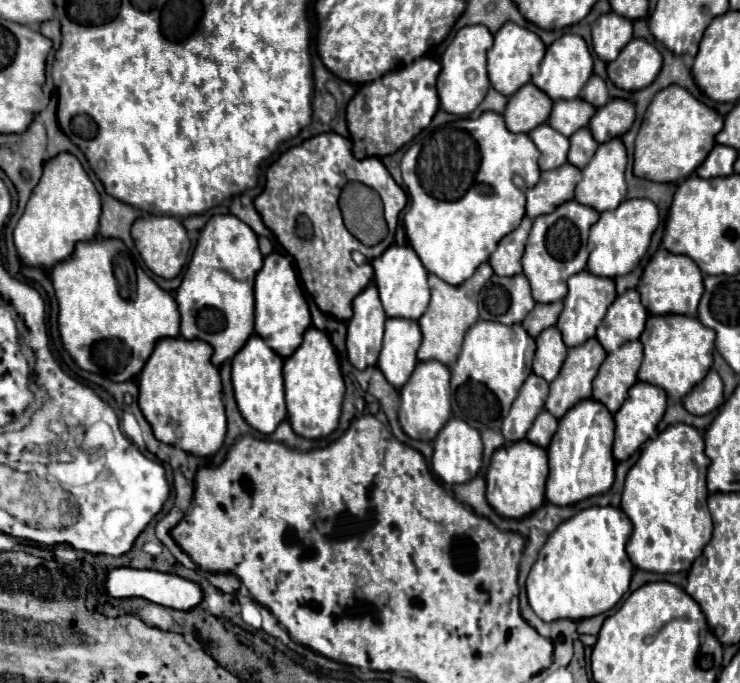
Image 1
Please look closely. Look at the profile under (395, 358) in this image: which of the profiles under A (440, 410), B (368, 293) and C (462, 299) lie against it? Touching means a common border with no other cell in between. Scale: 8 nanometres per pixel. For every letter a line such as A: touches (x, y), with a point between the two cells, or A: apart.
A: touches (409, 376)
B: touches (382, 340)
C: touches (421, 340)

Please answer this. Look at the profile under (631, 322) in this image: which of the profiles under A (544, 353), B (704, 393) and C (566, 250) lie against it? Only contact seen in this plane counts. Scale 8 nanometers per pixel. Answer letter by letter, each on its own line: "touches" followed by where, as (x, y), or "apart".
A: apart
B: apart
C: apart

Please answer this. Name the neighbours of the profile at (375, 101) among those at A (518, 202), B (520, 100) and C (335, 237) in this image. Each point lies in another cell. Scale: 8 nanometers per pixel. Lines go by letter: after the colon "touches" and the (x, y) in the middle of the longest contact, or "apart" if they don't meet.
A: touches (418, 133)
B: apart
C: touches (360, 158)

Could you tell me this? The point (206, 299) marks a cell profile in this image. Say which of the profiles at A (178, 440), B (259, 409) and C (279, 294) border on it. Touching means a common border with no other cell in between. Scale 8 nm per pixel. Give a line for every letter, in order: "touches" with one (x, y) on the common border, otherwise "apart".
A: touches (207, 343)
B: touches (242, 345)
C: touches (253, 295)

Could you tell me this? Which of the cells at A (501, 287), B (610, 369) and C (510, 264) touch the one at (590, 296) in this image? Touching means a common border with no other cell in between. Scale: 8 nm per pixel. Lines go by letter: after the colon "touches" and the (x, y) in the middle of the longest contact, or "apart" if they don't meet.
A: apart
B: apart
C: apart

